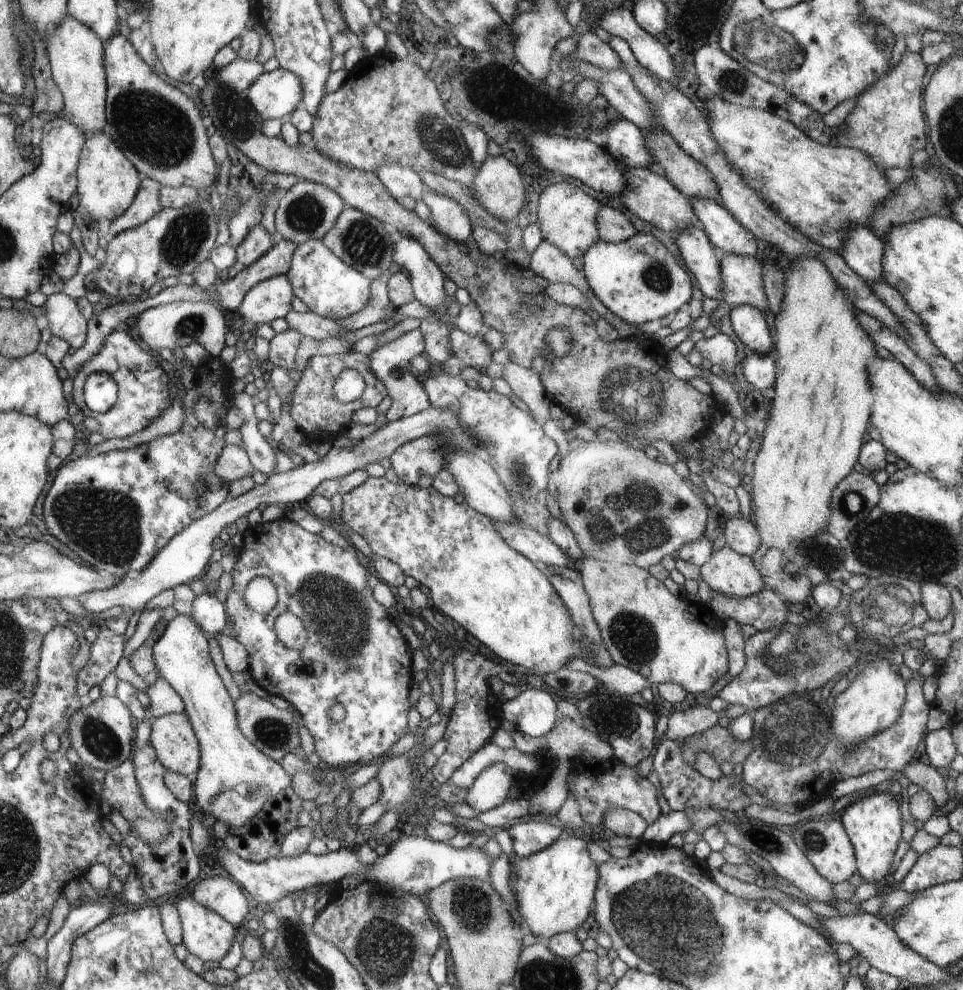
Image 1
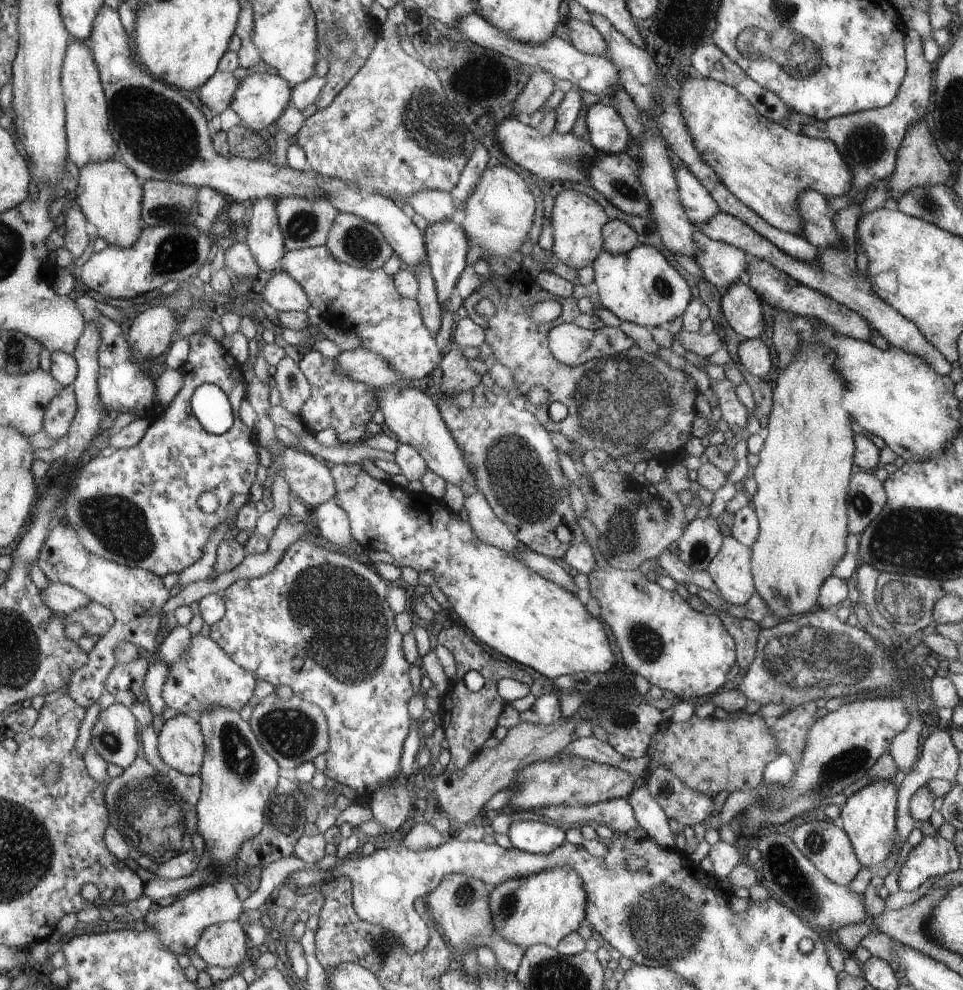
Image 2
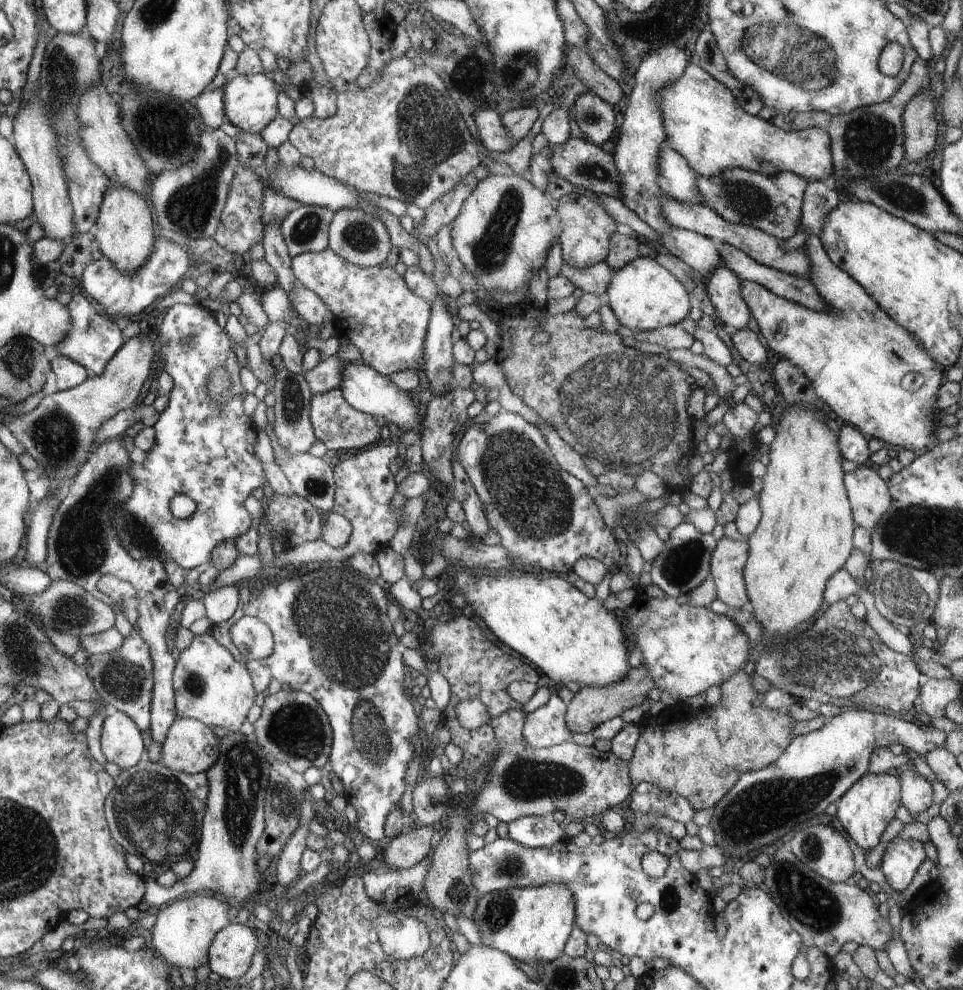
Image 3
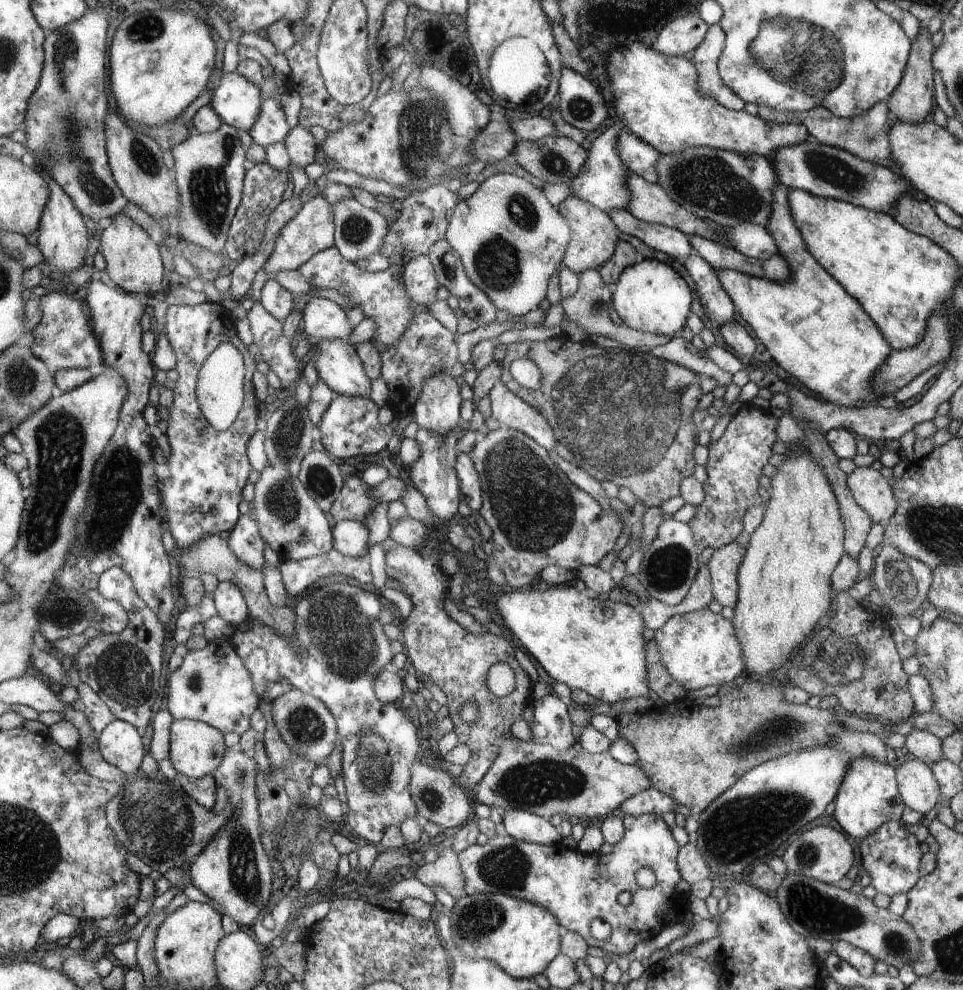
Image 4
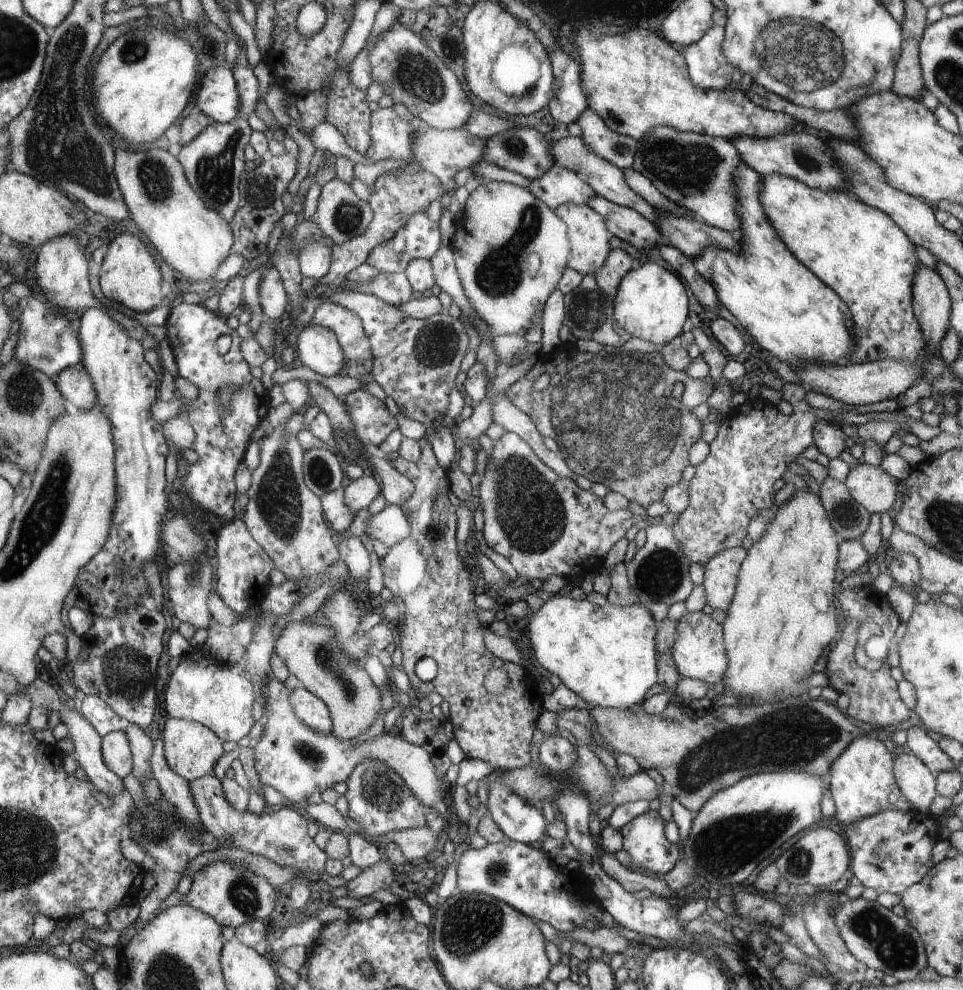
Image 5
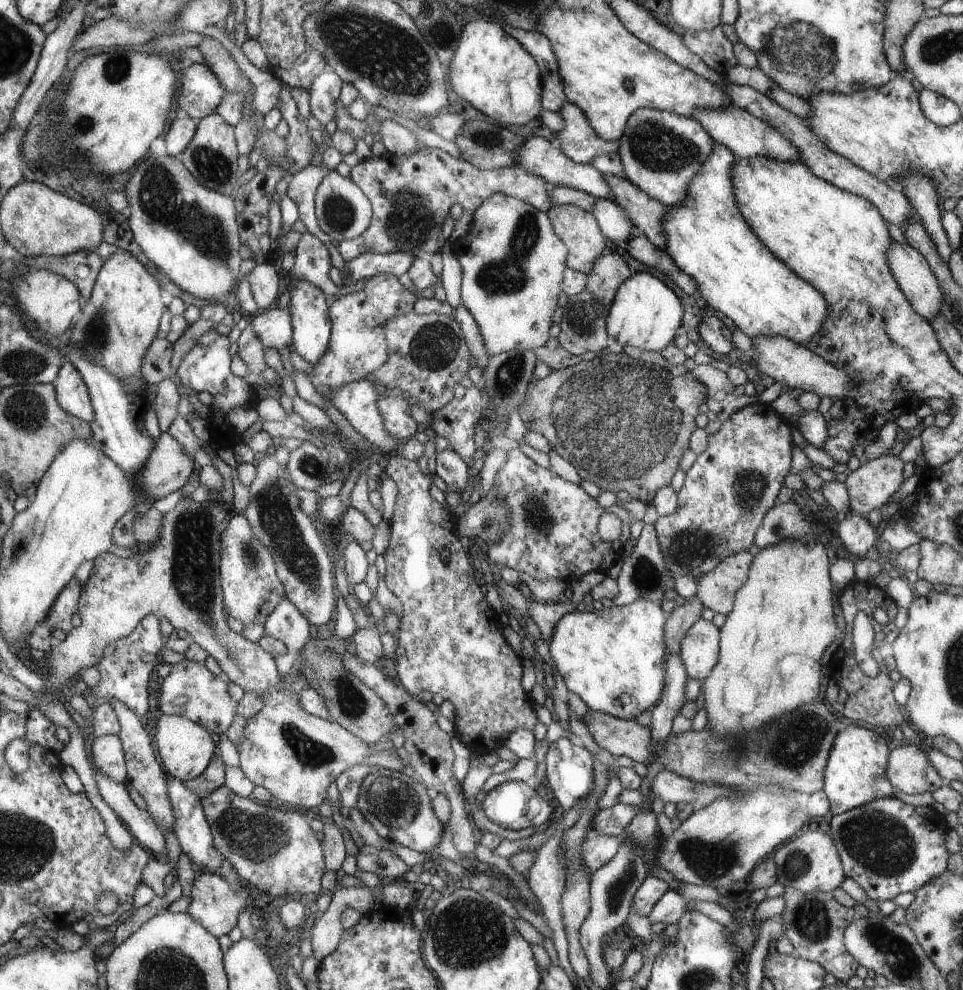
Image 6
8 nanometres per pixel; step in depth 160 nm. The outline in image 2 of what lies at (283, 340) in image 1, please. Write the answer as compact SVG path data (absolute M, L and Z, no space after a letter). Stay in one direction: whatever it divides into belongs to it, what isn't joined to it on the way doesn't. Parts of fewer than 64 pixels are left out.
M288 357L272 369L273 385L280 391L280 405L299 418L304 404L311 397L311 383L296 362Z

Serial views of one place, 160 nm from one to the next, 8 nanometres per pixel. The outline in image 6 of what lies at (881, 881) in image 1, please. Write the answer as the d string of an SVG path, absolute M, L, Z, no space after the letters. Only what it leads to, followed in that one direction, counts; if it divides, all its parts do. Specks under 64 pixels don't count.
M853 724L846 725L837 734L827 758L823 790L829 798L829 810L837 815L875 798L894 797L897 790L887 777L887 762L888 744L880 734Z

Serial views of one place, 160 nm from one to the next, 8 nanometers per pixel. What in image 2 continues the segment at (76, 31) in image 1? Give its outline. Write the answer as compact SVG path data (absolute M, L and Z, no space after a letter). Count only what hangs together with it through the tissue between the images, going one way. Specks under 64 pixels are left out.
M70 38L61 70L61 85L65 104L65 131L67 134L67 158L69 162L82 169L86 165L112 161L115 156L119 156L115 152L116 142L114 142L109 131L108 103L105 97L102 76L99 74L98 63L95 61L87 42Z

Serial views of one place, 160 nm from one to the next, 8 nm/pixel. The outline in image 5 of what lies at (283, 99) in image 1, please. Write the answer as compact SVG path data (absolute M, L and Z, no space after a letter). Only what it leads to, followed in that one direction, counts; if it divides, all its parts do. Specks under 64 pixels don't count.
M212 67L200 79L196 89L196 106L217 123L234 120L242 101L235 81L234 70L230 67Z

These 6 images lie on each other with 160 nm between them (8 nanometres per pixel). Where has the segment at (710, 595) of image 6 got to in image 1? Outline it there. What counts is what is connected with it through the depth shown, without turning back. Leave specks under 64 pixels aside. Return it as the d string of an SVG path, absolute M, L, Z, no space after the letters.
M726 545L714 551L710 560L699 569L712 590L729 597L746 598L759 593L766 585L754 563L748 555L741 555Z

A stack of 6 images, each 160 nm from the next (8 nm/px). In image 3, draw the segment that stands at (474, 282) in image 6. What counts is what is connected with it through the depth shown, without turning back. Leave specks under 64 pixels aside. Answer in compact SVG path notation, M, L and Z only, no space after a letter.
M515 174L488 175L477 182L472 194L461 206L458 216L449 226L454 250L463 264L462 270L468 270L474 280L487 292L511 293L529 285L530 279L545 267L551 247L560 240L565 224L559 211L550 204L544 190L540 190L532 181Z

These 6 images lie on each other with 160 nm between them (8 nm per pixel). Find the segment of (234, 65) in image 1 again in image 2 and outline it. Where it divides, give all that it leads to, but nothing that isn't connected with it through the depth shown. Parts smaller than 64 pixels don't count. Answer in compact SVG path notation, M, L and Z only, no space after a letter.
M220 71L214 74L198 91L200 104L222 114L229 107L235 88L240 84L233 73Z

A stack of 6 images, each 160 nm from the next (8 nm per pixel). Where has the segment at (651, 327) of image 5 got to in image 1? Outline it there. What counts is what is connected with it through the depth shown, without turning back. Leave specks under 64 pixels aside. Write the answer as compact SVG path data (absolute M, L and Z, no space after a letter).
M637 233L636 236L621 243L596 242L583 254L582 260L584 260L582 272L592 292L610 312L626 322L641 325L673 315L692 298L692 280L688 276L689 272L686 272L684 266L668 252L668 248L650 233Z

